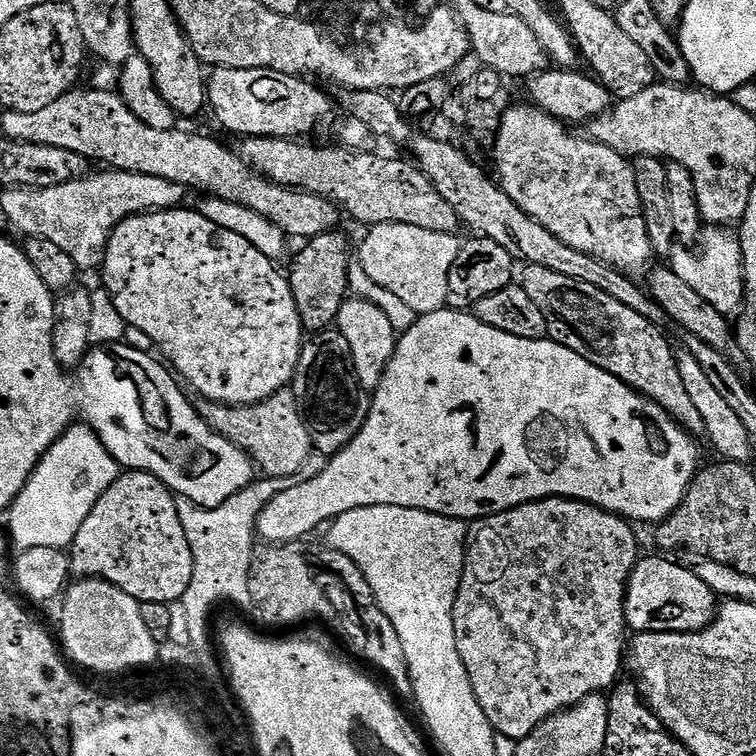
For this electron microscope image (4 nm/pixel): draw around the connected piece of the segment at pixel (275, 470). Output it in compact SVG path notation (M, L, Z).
M286 387L280 392L275 392L270 398L266 398L260 404L216 404L212 400L201 399L198 411L203 420L222 438L226 438L235 448L240 448L251 458L253 465L260 468L265 477L279 478L281 476L299 477L308 455L313 455L312 439L308 433L306 422L300 413L300 407L296 401L291 387Z

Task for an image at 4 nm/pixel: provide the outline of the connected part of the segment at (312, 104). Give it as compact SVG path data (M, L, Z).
M212 68L210 75L207 77L208 82L208 98L206 101L207 107L212 108L212 112L216 115L216 120L228 132L233 132L236 138L247 138L250 136L282 136L285 138L308 138L312 131L331 114L334 109L333 101L320 88L315 88L315 83L309 82L307 79L299 76L287 76L285 72L275 72L269 68L255 68L254 70L238 70L237 68Z

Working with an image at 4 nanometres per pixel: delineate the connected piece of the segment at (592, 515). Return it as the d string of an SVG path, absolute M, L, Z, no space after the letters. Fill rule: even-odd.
M551 496L545 500L535 500L511 508L508 512L484 516L469 527L464 553L464 577L460 579L460 589L454 602L454 642L458 646L458 658L462 658L462 666L466 666L470 686L474 686L478 706L482 706L490 726L497 735L505 735L517 741L525 740L555 712L572 708L587 696L607 693L621 679L620 668L622 672L622 665L626 660L624 632L629 631L624 603L628 593L628 580L638 559L636 532L632 528L635 527L623 516L616 516L607 512L605 508L587 504L584 500L571 500L565 496Z

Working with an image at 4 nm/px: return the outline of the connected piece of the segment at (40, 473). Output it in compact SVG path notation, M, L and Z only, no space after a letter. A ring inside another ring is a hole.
M83 422L73 424L50 446L8 509L6 532L11 543L20 550L34 546L71 549L82 522L86 522L86 514L94 510L98 498L121 474L120 465L95 432Z

